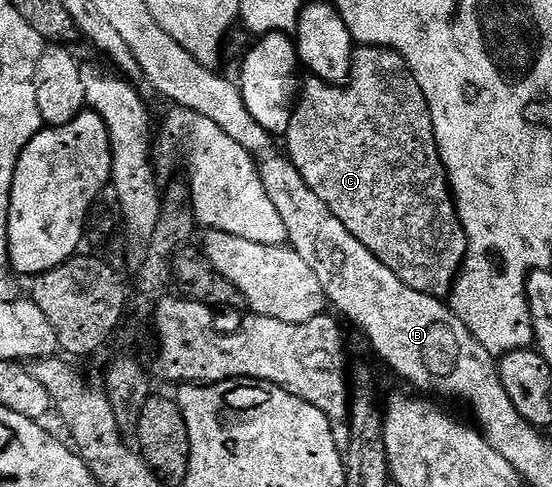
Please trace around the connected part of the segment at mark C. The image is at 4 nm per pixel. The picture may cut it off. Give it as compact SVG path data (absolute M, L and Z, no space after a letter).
M365 45L352 52L351 73L342 87L328 85L319 77L308 76L306 80L307 82L304 85L302 82L298 90L295 108L291 110L289 127L285 134L288 153L286 156L291 165L299 172L301 179L305 179L313 195L317 195L317 199L321 199L321 203L329 207L329 211L345 227L345 231L349 231L349 235L353 235L353 239L357 239L357 243L365 246L384 267L393 271L393 275L397 275L397 279L401 279L405 287L413 287L413 291L421 291L430 297L446 298L461 268L463 255L467 250L467 241L463 237L463 228L459 216L455 214L455 203L449 192L443 165L439 161L439 149L435 146L435 132L429 103L421 87L417 87L417 79L413 79L405 59L401 59L401 55L397 55L392 49L378 49L375 45Z

